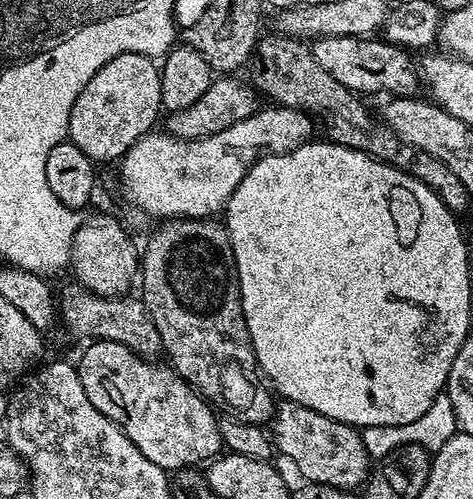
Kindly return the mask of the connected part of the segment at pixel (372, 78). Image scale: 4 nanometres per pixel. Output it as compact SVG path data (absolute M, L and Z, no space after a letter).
M359 35L323 37L312 40L311 54L326 73L331 73L331 77L339 81L339 85L358 96L377 95L380 91L386 91L389 97L413 97L418 94L419 71L414 56L404 47L385 42L384 38Z

